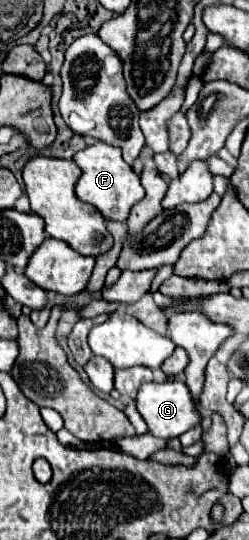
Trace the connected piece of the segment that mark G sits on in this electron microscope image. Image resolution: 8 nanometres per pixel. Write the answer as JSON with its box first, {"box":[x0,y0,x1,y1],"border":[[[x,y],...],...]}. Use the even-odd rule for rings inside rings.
{"box":[136,378,202,440],"border":[[[180,378],[174,382],[144,384],[136,396],[136,408],[142,414],[142,418],[146,420],[150,434],[154,434],[156,438],[164,438],[164,440],[176,438],[176,436],[182,436],[184,432],[192,430],[194,426],[202,426],[202,414],[198,410],[198,404],[192,398],[186,382]]]}

